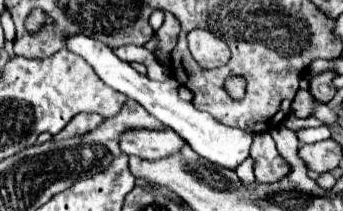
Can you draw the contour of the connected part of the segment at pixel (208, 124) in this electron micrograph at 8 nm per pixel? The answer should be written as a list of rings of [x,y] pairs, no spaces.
[[[75,34],[67,40],[67,50],[73,50],[75,54],[79,54],[81,58],[85,58],[91,68],[95,70],[95,74],[115,92],[125,94],[127,98],[139,102],[151,116],[155,116],[161,124],[169,126],[171,130],[175,130],[199,156],[203,156],[205,160],[217,164],[217,166],[225,166],[225,168],[234,170],[240,162],[243,162],[245,156],[241,156],[242,148],[247,148],[245,144],[250,144],[250,132],[246,132],[239,128],[229,128],[229,126],[221,126],[219,122],[215,122],[213,116],[197,110],[191,102],[183,102],[177,94],[177,86],[179,82],[175,78],[167,80],[167,82],[153,82],[147,76],[139,74],[137,70],[133,70],[127,62],[119,60],[113,50],[109,46],[105,46],[103,42],[97,42],[95,38],[89,38],[85,34]]]

